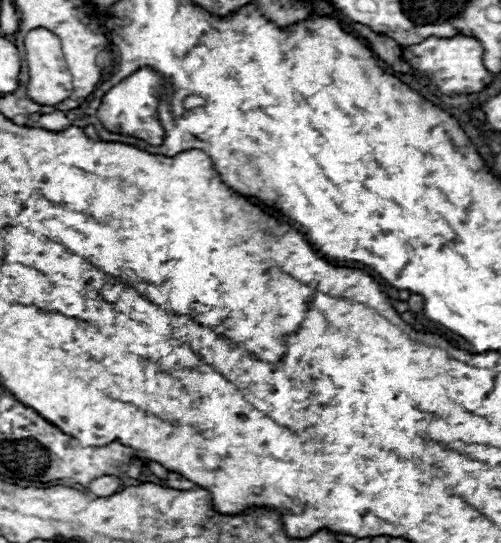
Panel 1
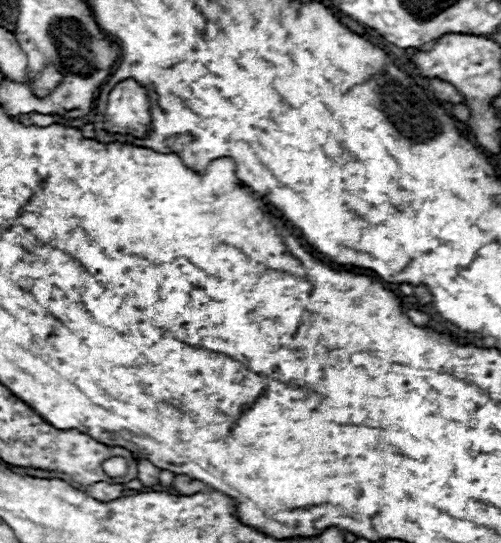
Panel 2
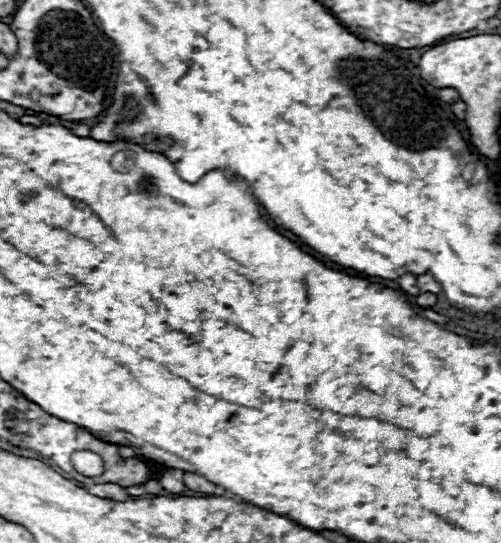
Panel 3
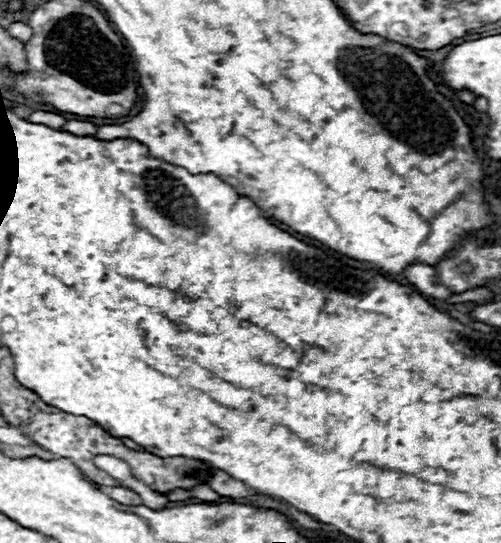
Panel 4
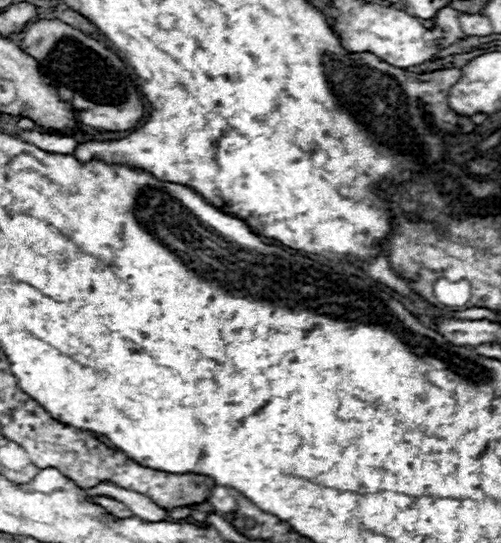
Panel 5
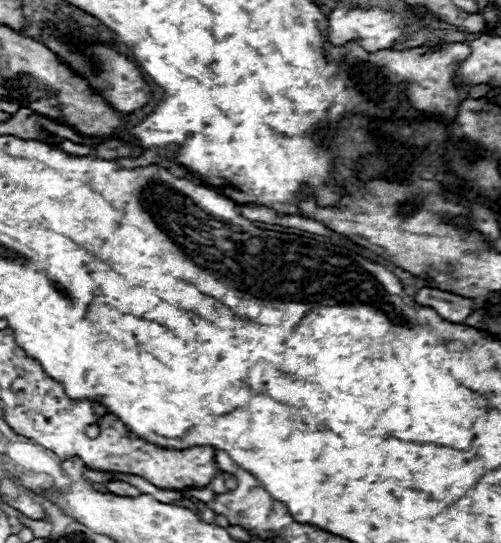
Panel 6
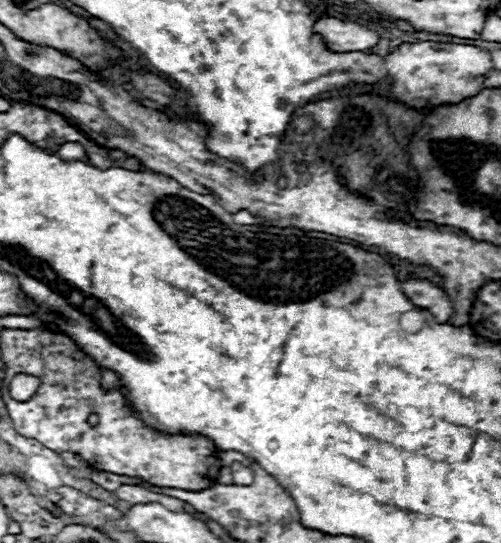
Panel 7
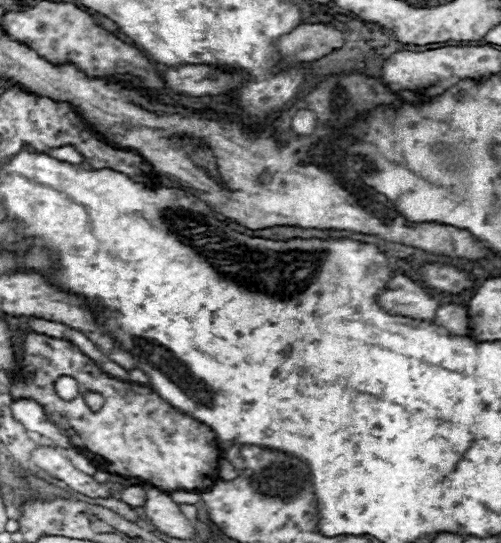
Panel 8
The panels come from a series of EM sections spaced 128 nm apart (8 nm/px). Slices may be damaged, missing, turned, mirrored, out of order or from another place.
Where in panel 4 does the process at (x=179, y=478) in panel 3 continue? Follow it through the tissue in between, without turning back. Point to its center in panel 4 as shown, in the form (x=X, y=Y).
(x=204, y=493)

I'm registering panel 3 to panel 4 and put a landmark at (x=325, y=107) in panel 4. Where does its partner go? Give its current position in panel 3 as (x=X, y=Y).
(x=309, y=105)

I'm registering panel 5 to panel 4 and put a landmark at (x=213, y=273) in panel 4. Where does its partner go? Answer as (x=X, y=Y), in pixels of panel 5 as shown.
(x=202, y=287)

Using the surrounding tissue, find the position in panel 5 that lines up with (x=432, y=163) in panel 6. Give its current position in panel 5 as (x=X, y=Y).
(x=439, y=184)

